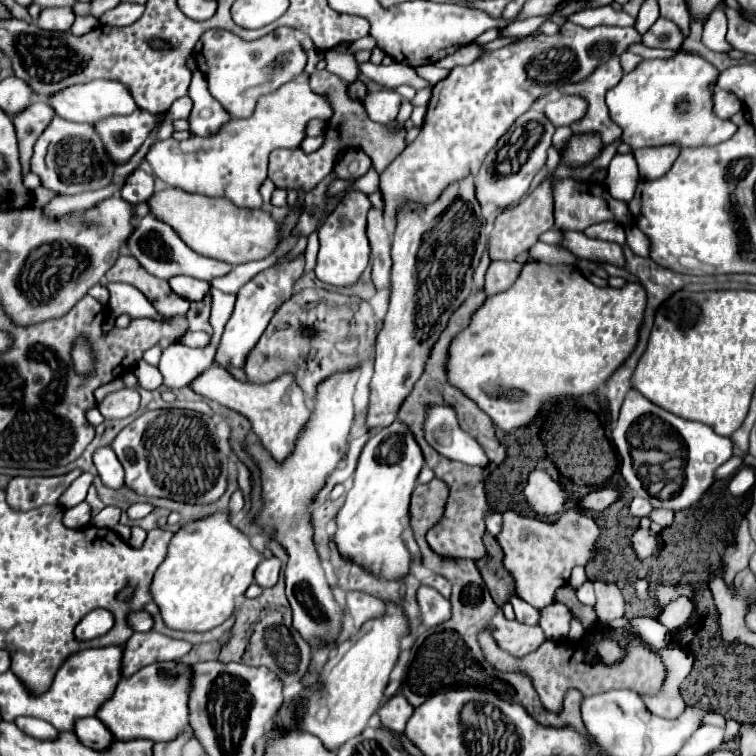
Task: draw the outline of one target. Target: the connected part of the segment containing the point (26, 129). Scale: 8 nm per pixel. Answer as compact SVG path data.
M44 100L34 102L26 110L12 116L12 124L16 128L16 138L18 138L22 176L26 176L30 170L32 146L34 146L36 138L44 132L44 128L50 124L52 118L54 118L54 112L52 112L52 108L48 108L48 104Z

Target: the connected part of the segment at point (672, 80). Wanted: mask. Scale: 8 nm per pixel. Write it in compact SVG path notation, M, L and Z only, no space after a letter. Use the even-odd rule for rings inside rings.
M686 52L670 60L644 60L638 64L606 94L610 118L622 128L622 142L638 150L668 144L700 148L728 140L736 132L736 124L714 114L714 82L718 74L718 68L706 58Z

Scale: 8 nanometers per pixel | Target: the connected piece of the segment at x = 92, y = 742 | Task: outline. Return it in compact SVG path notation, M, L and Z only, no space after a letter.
M96 716L78 720L74 732L80 738L80 742L92 750L108 750L114 742L112 732Z

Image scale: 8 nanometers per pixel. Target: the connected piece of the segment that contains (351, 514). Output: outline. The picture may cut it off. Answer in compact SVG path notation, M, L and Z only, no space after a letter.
M396 418L390 426L376 432L364 446L354 486L346 492L346 502L336 516L334 540L344 556L354 558L372 574L398 580L408 574L410 554L402 540L404 518L408 516L410 494L424 466L424 454L408 424Z

